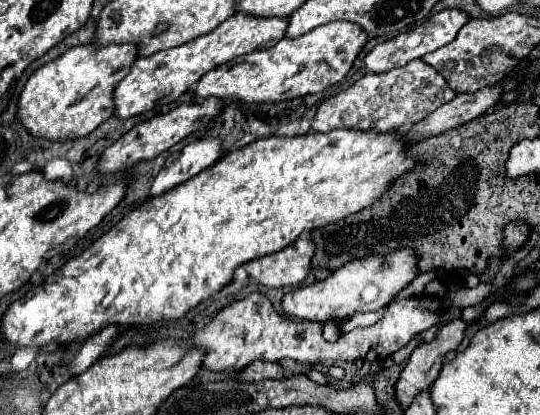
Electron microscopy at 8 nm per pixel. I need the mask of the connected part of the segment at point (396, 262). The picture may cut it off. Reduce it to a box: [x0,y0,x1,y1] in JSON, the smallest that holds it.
[281,249,415,341]

